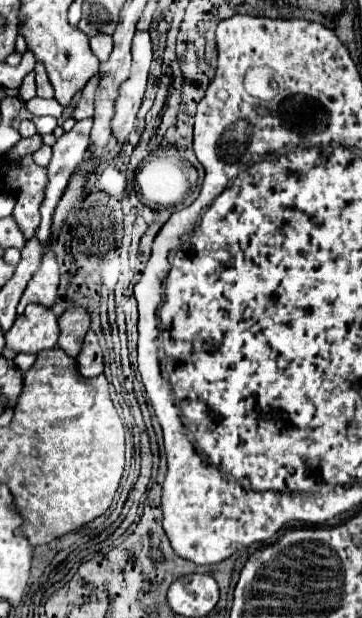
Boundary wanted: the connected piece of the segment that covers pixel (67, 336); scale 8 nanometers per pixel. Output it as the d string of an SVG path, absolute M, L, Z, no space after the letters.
M69 307L65 313L59 317L59 341L57 345L67 351L67 355L77 357L81 351L83 337L89 329L89 313L83 307Z

